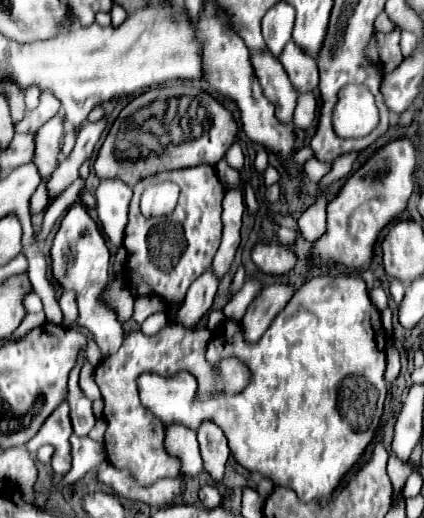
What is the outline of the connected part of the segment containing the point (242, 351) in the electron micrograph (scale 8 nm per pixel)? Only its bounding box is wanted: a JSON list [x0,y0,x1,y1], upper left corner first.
[137,274,387,502]

